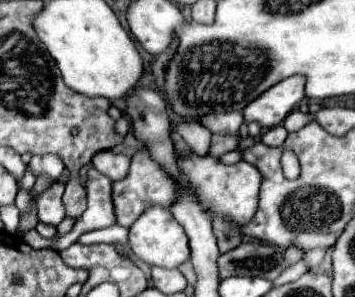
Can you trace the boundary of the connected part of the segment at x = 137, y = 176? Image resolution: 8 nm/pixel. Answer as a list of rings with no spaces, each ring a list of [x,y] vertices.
[[[146,150],[136,152],[132,156],[132,164],[130,164],[126,178],[112,182],[112,204],[114,204],[116,224],[126,226],[126,228],[132,226],[138,214],[142,214],[142,210],[146,210],[146,206],[152,206],[152,204],[168,208],[174,202],[174,194],[176,194],[174,180],[154,160],[148,158]]]

